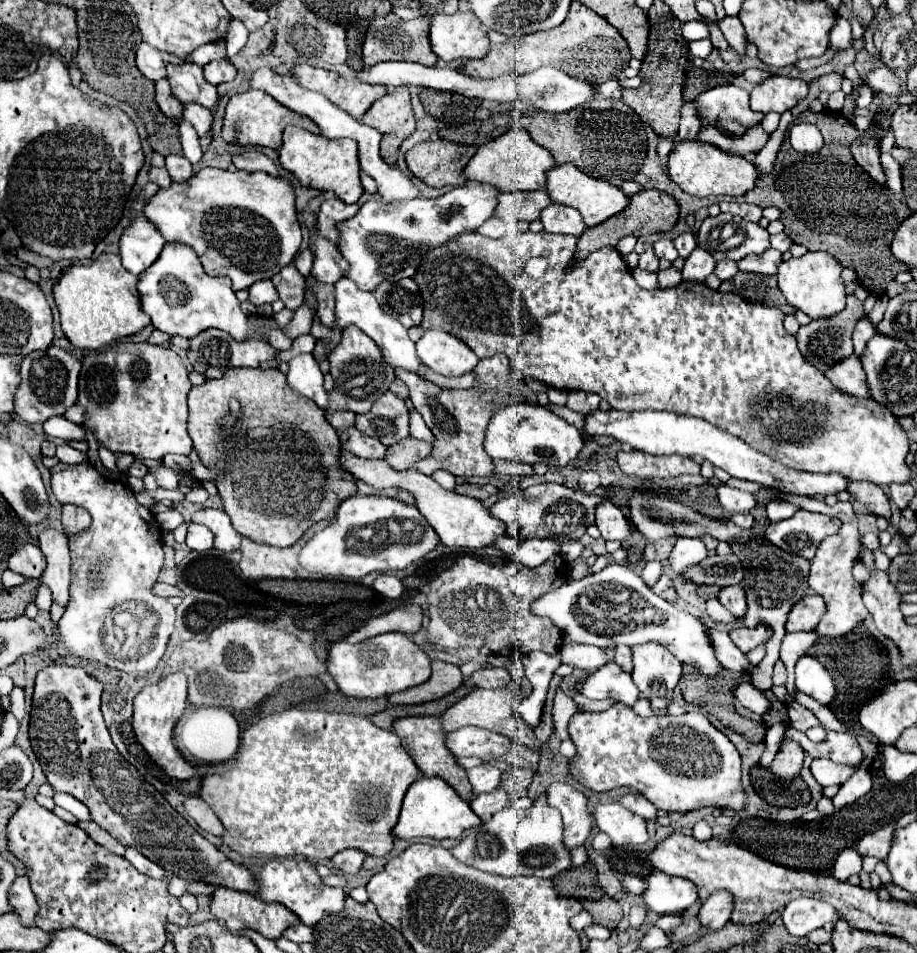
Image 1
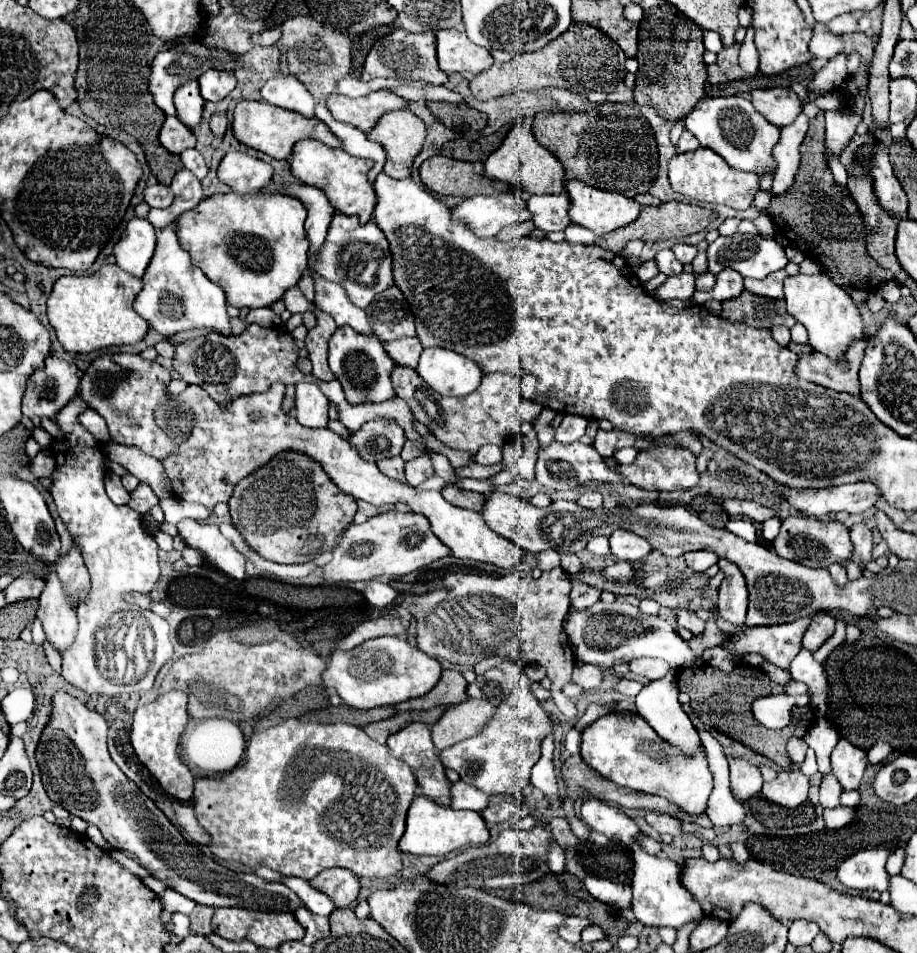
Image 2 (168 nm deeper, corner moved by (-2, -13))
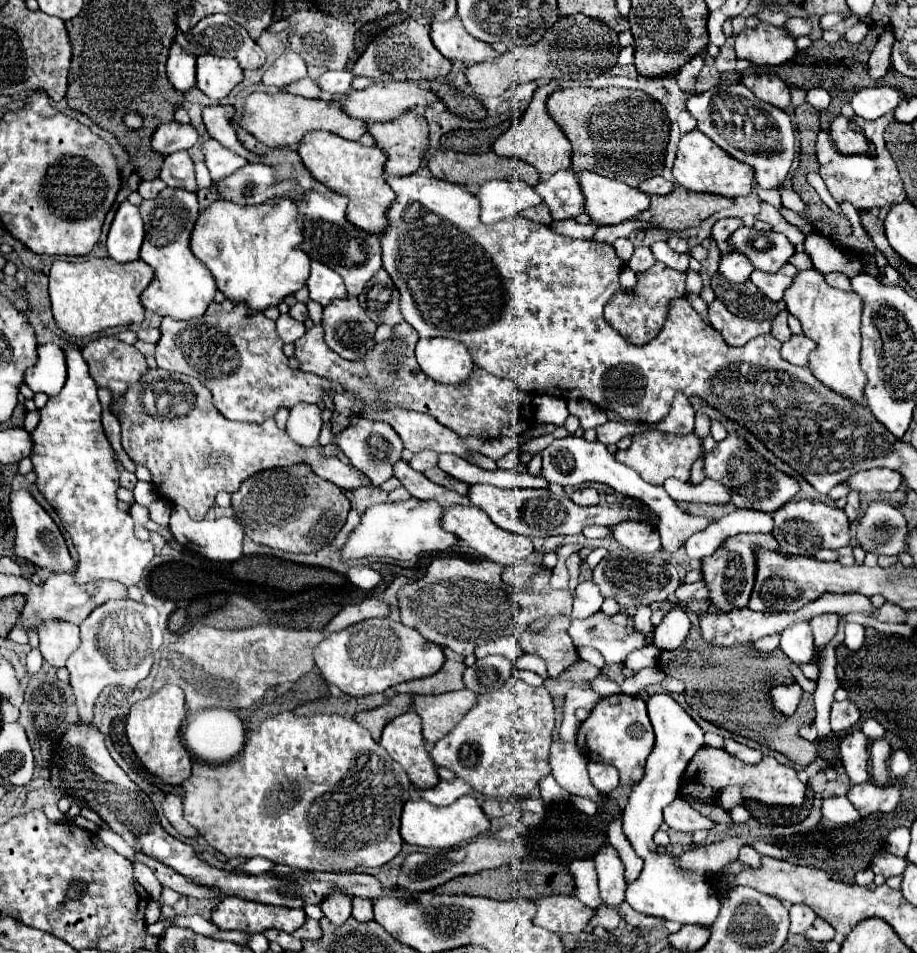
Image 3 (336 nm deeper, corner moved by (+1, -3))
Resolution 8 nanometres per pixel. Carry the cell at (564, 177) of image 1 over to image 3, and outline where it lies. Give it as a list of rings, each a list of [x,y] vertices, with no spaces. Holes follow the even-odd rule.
[[[580,172],[580,190],[586,198],[586,214],[598,226],[620,224],[640,216],[650,206],[650,196],[628,184],[594,172]]]

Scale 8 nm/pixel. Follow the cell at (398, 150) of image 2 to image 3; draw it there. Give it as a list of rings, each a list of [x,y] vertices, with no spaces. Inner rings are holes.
[[[412,108],[412,110],[404,112],[402,116],[398,116],[396,120],[388,120],[388,122],[370,122],[368,132],[374,136],[376,146],[380,146],[388,156],[386,166],[384,166],[386,174],[408,176],[418,170],[418,166],[424,158],[424,150],[428,148],[428,122],[420,110]]]

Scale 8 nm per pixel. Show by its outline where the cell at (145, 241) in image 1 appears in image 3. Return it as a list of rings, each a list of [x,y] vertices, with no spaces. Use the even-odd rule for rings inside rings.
[[[128,200],[120,204],[116,218],[108,234],[108,254],[116,262],[132,262],[138,258],[140,246],[144,240],[144,222],[138,206],[132,206]]]

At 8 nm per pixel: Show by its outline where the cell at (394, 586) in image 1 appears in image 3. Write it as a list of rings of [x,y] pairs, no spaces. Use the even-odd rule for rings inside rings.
[[[354,566],[354,568],[350,568],[348,578],[352,580],[352,584],[356,584],[362,590],[372,590],[382,580],[382,576],[376,570],[372,570],[370,566]]]

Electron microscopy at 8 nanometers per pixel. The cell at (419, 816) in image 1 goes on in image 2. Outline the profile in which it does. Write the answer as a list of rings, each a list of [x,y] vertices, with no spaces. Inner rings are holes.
[[[415,796],[409,814],[407,828],[399,840],[399,850],[415,856],[445,856],[463,846],[479,846],[489,840],[489,830],[479,812],[473,810],[453,810],[447,806],[439,806],[427,796]]]

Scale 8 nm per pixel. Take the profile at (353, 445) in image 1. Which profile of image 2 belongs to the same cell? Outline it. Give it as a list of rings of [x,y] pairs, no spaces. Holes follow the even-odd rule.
[[[401,456],[379,460],[379,462],[377,462],[377,466],[379,466],[379,470],[381,470],[385,476],[389,476],[389,478],[393,478],[393,480],[397,480],[397,482],[407,484],[407,482],[405,482],[405,474],[403,474],[405,462],[401,460]]]

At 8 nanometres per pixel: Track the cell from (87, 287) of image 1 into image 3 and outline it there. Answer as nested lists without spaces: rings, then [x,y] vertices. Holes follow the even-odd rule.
[[[92,258],[86,262],[54,262],[50,268],[50,286],[48,286],[54,320],[58,328],[72,338],[92,336],[96,332],[114,326],[140,324],[144,320],[144,306],[140,304],[138,296],[150,284],[150,280],[152,280],[152,268],[148,268],[148,264],[144,264],[142,260],[126,264],[120,264],[112,258]]]

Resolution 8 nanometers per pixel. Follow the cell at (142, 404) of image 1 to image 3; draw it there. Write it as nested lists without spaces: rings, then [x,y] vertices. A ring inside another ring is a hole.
[[[102,336],[102,338],[96,338],[92,342],[88,342],[84,348],[82,348],[82,356],[86,360],[86,364],[90,366],[90,376],[94,378],[96,386],[98,388],[108,388],[112,392],[112,400],[120,398],[126,394],[126,390],[134,384],[140,382],[140,378],[148,372],[148,364],[146,364],[146,358],[142,352],[138,352],[134,346],[130,344],[124,344],[122,340],[118,338],[108,338],[108,336]]]

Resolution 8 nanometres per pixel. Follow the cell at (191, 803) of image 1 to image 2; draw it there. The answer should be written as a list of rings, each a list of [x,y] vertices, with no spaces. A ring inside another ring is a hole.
[[[177,806],[175,808],[175,818],[179,822],[179,826],[193,838],[193,842],[197,844],[209,844],[209,834],[199,826],[195,812],[191,806]]]

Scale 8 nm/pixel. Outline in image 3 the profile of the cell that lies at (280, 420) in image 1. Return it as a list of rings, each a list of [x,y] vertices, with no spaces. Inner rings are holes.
[[[296,464],[288,470],[272,468],[246,478],[242,486],[232,492],[232,508],[246,536],[256,544],[292,554],[306,554],[334,540],[336,532],[346,522],[350,500],[342,488],[316,476],[308,464]]]

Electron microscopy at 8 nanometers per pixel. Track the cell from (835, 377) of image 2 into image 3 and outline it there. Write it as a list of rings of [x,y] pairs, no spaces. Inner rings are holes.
[[[804,334],[792,336],[782,344],[782,358],[794,366],[808,366],[808,356],[816,348],[816,342]]]

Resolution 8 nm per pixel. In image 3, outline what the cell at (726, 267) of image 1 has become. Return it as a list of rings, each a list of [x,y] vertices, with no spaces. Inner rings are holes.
[[[728,252],[724,256],[720,256],[720,262],[718,262],[718,274],[724,276],[728,282],[732,284],[738,284],[738,282],[744,282],[750,278],[752,274],[752,264],[748,262],[748,258],[744,254],[738,254],[738,252]]]

